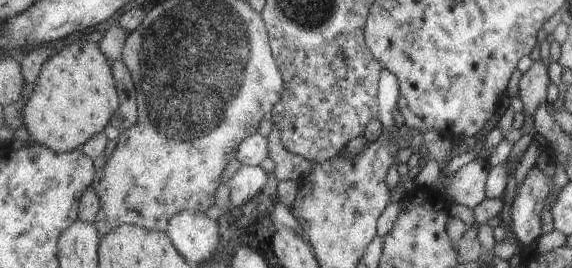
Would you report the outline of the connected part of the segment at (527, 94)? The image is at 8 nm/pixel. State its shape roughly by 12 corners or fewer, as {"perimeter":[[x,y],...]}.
{"perimeter":[[539,59],[519,81],[525,132],[539,134],[534,112],[547,100],[549,64]]}

